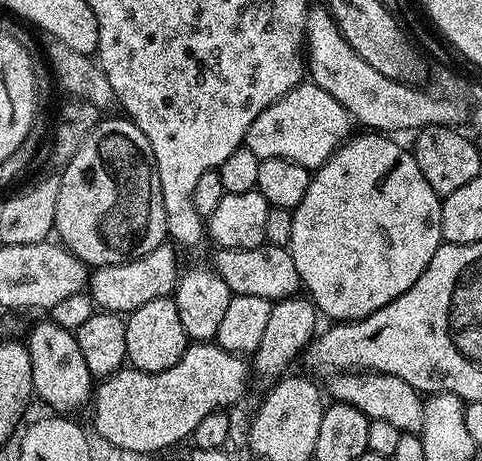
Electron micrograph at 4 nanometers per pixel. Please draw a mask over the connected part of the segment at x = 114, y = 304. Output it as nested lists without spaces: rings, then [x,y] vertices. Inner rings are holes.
[[[164,242],[156,246],[148,254],[123,264],[109,264],[103,268],[94,268],[89,273],[88,293],[95,305],[103,312],[129,314],[135,312],[144,302],[152,302],[152,298],[164,298],[173,293],[178,284],[180,267],[175,245]]]

